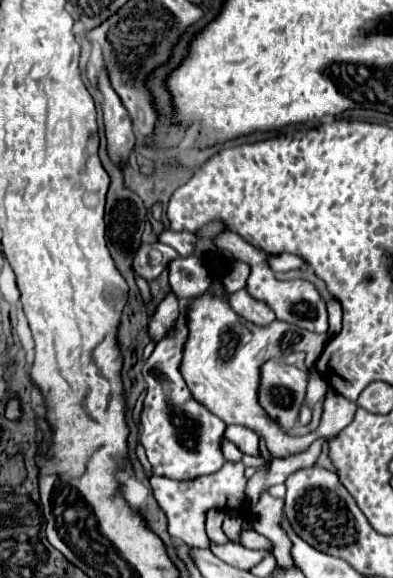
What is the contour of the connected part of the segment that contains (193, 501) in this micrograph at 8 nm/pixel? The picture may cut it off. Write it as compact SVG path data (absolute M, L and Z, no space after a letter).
M226 462L218 472L200 476L188 482L152 476L150 478L154 498L158 500L160 508L168 516L168 532L172 538L178 538L186 542L192 548L210 548L210 543L205 530L206 512L210 508L216 510L230 510L230 512L242 512L246 504L246 484L248 478L244 476L244 464L242 462Z

